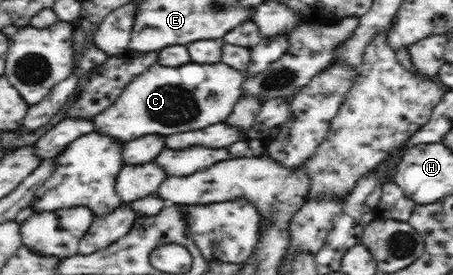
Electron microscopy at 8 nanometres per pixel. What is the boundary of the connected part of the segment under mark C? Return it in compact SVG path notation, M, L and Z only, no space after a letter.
M222 61L216 64L192 62L174 68L163 67L159 64L152 65L150 69L126 84L124 91L113 105L93 117L94 132L106 134L106 136L114 137L118 141L129 142L137 137L152 134L174 135L174 133L196 131L196 129L204 129L214 123L222 123L228 119L228 115L232 113L236 103L241 99L243 78L243 71L233 69Z

